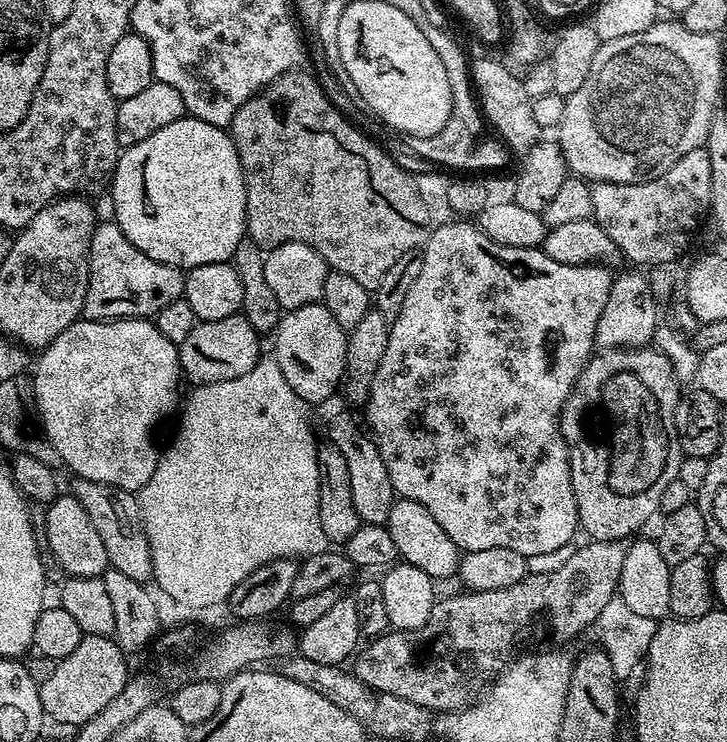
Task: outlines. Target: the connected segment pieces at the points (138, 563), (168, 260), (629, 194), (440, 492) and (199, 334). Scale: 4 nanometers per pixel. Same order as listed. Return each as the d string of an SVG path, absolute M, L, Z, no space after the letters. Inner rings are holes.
M79 478L71 481L71 495L82 502L82 510L90 514L90 522L94 522L94 530L102 537L102 543L106 545L109 565L122 574L141 582L153 579L152 559L150 558L150 537L144 532L144 517L142 504L133 493L121 488L111 488L102 482L90 482Z
M185 114L178 122L170 122L170 126L162 126L162 130L150 134L150 138L142 138L142 142L123 149L116 161L116 170L110 177L111 184L112 208L116 211L114 223L122 230L122 234L126 234L126 238L135 248L142 250L142 254L146 254L146 258L154 258L154 262L169 264L181 270L206 266L207 264L226 264L231 261L233 254L238 250L240 241L245 239L244 207L246 206L246 198L244 197L244 175L240 169L240 159L231 135L223 128L210 126L210 122L202 122Z
M707 147L690 150L690 154L678 158L678 162L639 184L615 184L605 180L593 183L592 214L614 242L617 253L633 260L636 263L633 265L651 266L679 261L679 256L691 246L696 231L710 216L710 154Z
M437 223L428 235L422 249L422 270L418 279L406 293L402 310L390 320L386 354L382 354L382 366L378 366L378 374L374 374L374 382L368 391L366 428L378 446L378 454L382 454L382 462L386 462L386 474L390 474L393 493L426 506L434 522L450 534L450 542L454 542L461 553L501 548L514 550L526 558L548 556L559 548L567 549L572 535L578 532L580 519L568 469L568 447L560 432L560 412L576 385L576 379L594 355L598 318L602 306L606 306L614 276L600 264L563 264L554 262L554 258L540 248L502 246L475 223L460 223L464 224Z
M243 314L217 320L201 320L186 337L186 342L179 344L180 370L185 377L193 380L196 386L226 382L230 378L242 378L242 374L250 374L254 366L262 359L260 352L261 333L250 326Z

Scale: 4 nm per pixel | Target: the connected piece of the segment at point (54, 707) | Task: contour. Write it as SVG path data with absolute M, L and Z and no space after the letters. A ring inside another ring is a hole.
M112 636L82 637L71 654L56 661L54 674L38 686L45 717L56 724L88 724L94 714L102 714L103 708L122 694L130 678L127 659L124 649Z

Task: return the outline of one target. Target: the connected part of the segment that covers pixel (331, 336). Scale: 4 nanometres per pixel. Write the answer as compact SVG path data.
M323 303L307 304L306 306L291 308L281 315L279 326L274 333L273 353L279 362L280 374L286 378L287 384L300 398L309 405L316 406L326 401L344 380L345 354L348 345L347 331L338 325L330 310L326 310Z

